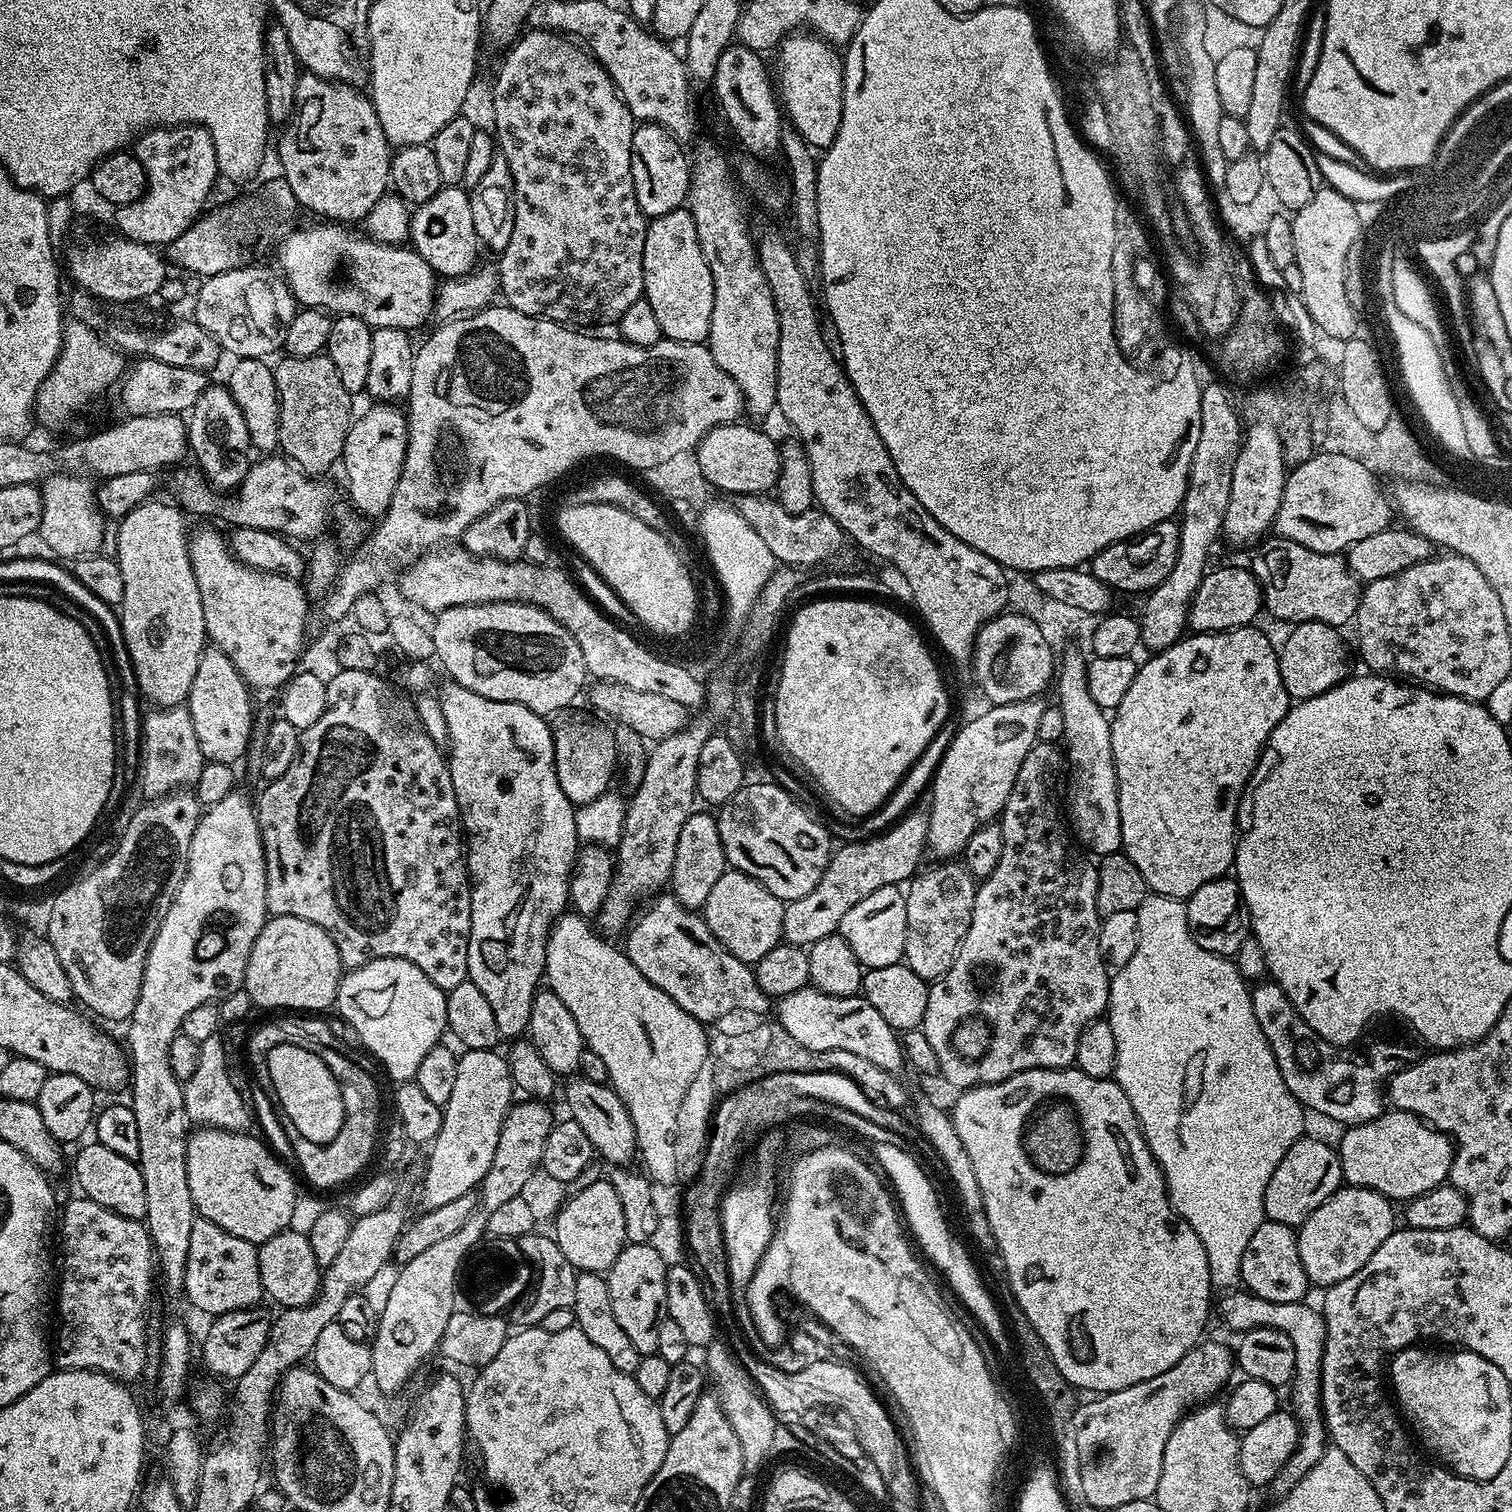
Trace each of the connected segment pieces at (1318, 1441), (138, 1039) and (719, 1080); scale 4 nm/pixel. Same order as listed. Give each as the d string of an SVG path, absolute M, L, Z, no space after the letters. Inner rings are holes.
M1228 1290L1223 1293L1220 1300L1220 1316L1224 1324L1235 1334L1243 1334L1255 1328L1273 1328L1282 1330L1290 1342L1294 1342L1296 1355L1296 1374L1292 1378L1290 1391L1292 1391L1292 1405L1290 1411L1300 1424L1300 1437L1298 1446L1290 1458L1282 1465L1282 1470L1274 1474L1270 1485L1273 1497L1279 1498L1290 1494L1306 1474L1314 1466L1318 1466L1320 1459L1330 1447L1328 1427L1324 1425L1324 1411L1320 1409L1320 1379L1322 1378L1322 1356L1326 1342L1326 1326L1324 1317L1308 1305L1308 1302L1295 1304L1294 1302L1266 1302L1266 1298L1253 1296L1247 1290Z
M233 790L230 794L226 794L226 798L222 798L222 802L211 805L201 815L199 824L196 825L192 841L190 842L190 850L188 851L188 865L186 866L186 874L184 880L178 886L178 890L174 894L174 902L170 902L170 910L166 910L166 918L162 918L162 922L158 926L158 934L154 938L154 942L148 951L146 958L146 966L142 974L142 990L138 994L138 1002L134 1006L132 1015L127 1021L128 1027L128 1044L126 1040L126 1051L130 1057L130 1089L132 1088L132 1097L130 1103L134 1110L134 1118L138 1121L138 1163L140 1173L142 1174L142 1183L146 1186L146 1214L143 1223L148 1230L148 1237L152 1239L152 1251L154 1253L155 1263L158 1265L158 1280L164 1283L164 1292L168 1296L184 1296L184 1283L186 1282L186 1253L190 1250L190 1226L194 1226L194 1222L198 1219L198 1213L194 1202L190 1198L190 1182L186 1182L186 1146L187 1139L190 1135L190 1121L186 1110L184 1109L184 1085L181 1081L174 1078L174 1070L170 1070L170 1042L174 1042L174 1038L181 1035L180 1027L186 1018L186 1014L190 1014L190 1010L194 1010L197 1006L203 1004L214 1004L231 996L234 992L239 992L244 986L244 975L246 974L246 966L250 958L250 950L254 946L254 942L258 938L258 934L262 930L262 926L270 919L268 907L266 906L266 862L264 861L264 843L260 837L260 824L256 820L256 809L253 801L247 800L240 793L240 790Z
M734 1011L715 1021L708 1039L707 1057L700 1068L700 1075L694 1077L687 1087L683 1100L676 1105L674 1154L677 1179L684 1184L692 1183L700 1174L711 1131L711 1119L720 1101L740 1088L751 1087L768 1076L776 1073L815 1072L819 1067L818 1052L810 1051L790 1036L779 1021L751 1015L746 1011Z

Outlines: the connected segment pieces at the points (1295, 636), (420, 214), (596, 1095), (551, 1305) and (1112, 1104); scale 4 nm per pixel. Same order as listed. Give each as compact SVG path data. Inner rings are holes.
M1302 622L1291 629L1292 632L1278 648L1282 686L1286 686L1293 701L1309 700L1318 694L1326 694L1350 675L1348 669L1348 648L1340 637L1341 629L1335 624Z
M445 186L430 202L411 213L410 244L440 278L464 276L477 267L476 255L482 252L478 234L474 234L474 217L470 215L470 195L463 187Z
M572 1078L563 1085L562 1096L568 1103L567 1115L582 1126L586 1138L590 1138L593 1153L598 1154L599 1159L608 1166L628 1166L631 1160L637 1159L636 1135L634 1134L634 1122L618 1094L608 1084L590 1082L583 1078Z
M533 1230L519 1239L519 1255L525 1256L532 1263L530 1283L506 1312L507 1319L517 1329L535 1328L540 1325L542 1318L553 1310L566 1310L574 1306L574 1293L578 1286L578 1270L562 1254L551 1235L543 1236L540 1230Z
M1075 1066L1070 1068L1031 1068L1025 1072L1014 1074L997 1084L978 1084L974 1088L961 1091L956 1100L956 1105L950 1108L952 1125L954 1130L958 1130L958 1138L962 1138L962 1146L966 1146L966 1154L970 1154L970 1162L974 1162L974 1174L978 1174L978 1186L982 1190L982 1202L984 1203L984 1213L988 1219L988 1225L992 1231L994 1248L1000 1251L1000 1260L1004 1263L1004 1272L1008 1275L1008 1282L1012 1285L1012 1296L1016 1299L1016 1304L1020 1307L1020 1312L1025 1316L1027 1327L1033 1328L1038 1334L1038 1338L1046 1346L1054 1366L1062 1370L1062 1378L1070 1382L1077 1390L1092 1392L1088 1394L1103 1394L1106 1392L1117 1392L1126 1386L1134 1386L1138 1382L1146 1382L1146 1378L1154 1378L1154 1374L1166 1374L1174 1362L1178 1362L1188 1353L1195 1344L1201 1343L1205 1335L1204 1327L1208 1324L1208 1299L1214 1295L1212 1279L1210 1278L1210 1262L1206 1262L1206 1250L1202 1247L1202 1238L1190 1230L1190 1226L1172 1208L1168 1200L1168 1187L1164 1181L1164 1172L1160 1169L1160 1163L1152 1156L1148 1149L1148 1143L1144 1140L1144 1132L1140 1128L1138 1118L1134 1114L1134 1106L1130 1106L1130 1098L1122 1090L1122 1086L1116 1084L1115 1079L1090 1078L1090 1074L1082 1074L1082 1070Z

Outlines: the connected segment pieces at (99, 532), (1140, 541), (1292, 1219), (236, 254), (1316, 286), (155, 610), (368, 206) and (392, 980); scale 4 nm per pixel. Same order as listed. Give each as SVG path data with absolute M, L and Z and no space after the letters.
M57 474L42 484L42 522L40 534L46 538L55 557L75 562L80 556L94 556L104 544L105 517L96 504L96 488L86 476Z
M1175 519L1163 520L1150 526L1144 532L1125 540L1106 546L1090 561L1090 571L1098 582L1120 592L1153 592L1174 570L1174 562L1178 558L1178 542L1180 541L1180 525Z
M1301 1138L1286 1150L1286 1158L1278 1162L1278 1170L1270 1178L1264 1195L1264 1214L1267 1219L1283 1224L1299 1226L1326 1202L1342 1186L1344 1175L1340 1165L1340 1154L1324 1140Z
M244 200L211 212L201 215L200 219L190 226L190 230L186 230L186 234L174 238L174 242L166 248L167 259L173 265L176 263L178 267L186 268L184 270L189 273L205 278L241 267L245 263L244 255L248 248L254 247L260 236L260 220L252 216L252 208Z
M1324 186L1306 206L1295 209L1291 217L1294 226L1294 254L1298 270L1302 270L1300 295L1304 297L1306 310L1314 318L1317 329L1332 340L1343 342L1357 335L1358 312L1344 300L1344 252L1356 236L1355 219L1352 216L1352 200L1334 189Z
M156 499L145 500L119 521L114 551L116 565L122 570L122 602L118 605L118 612L124 648L128 651L128 660L136 675L134 684L139 695L145 701L153 700L153 705L161 708L175 708L187 701L190 686L194 686L194 674L198 674L198 662L206 647L208 631L206 618L202 618L202 594L198 594L198 578L194 578L188 553L190 527L184 521L185 513L167 499Z
M301 75L296 91L296 105L288 123L279 129L280 141L275 141L274 152L280 155L282 179L290 186L297 205L309 208L313 217L345 226L363 222L374 210L374 202L389 191L392 175L393 149L378 122L376 108L363 91L336 80L323 80L321 76Z
M378 958L366 962L362 966L345 971L340 978L340 985L336 991L336 1003L334 1005L335 1011L340 1011L340 1016L349 1024L350 1027L356 1031L356 1036L373 1052L374 1055L380 1059L382 1067L388 1071L388 1076L392 1082L403 1082L415 1077L418 1066L422 1066L422 1058L426 1058L426 1054L430 1054L430 1050L434 1050L441 1043L440 1040L446 1036L446 1029L448 1027L448 1019L446 1018L446 1002L448 997L444 991L438 986L434 986L434 982L430 982L430 978L426 978L426 974L422 974L422 970L418 970L418 966L414 962L406 962L402 958Z

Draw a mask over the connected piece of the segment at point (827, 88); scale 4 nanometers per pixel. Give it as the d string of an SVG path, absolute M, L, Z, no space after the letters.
M804 30L785 36L778 45L779 52L778 86L787 119L813 149L828 148L834 142L842 122L844 61L841 53L820 36Z

